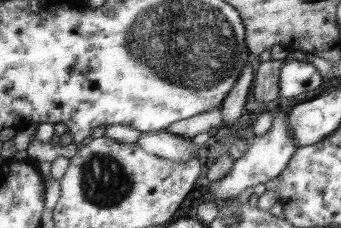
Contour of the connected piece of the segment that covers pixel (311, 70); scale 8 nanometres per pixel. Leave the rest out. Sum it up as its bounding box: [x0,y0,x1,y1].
[279,60,324,97]

